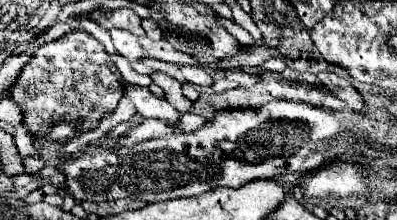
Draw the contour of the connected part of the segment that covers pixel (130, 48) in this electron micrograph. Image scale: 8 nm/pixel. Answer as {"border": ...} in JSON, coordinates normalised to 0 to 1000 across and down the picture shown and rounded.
{"border":[[[290,132],[290,141],[280,141],[280,177],[285,177],[290,223],[295,223],[305,250],[315,250],[325,277],[350,268],[350,259],[360,250],[360,223],[355,223],[355,205],[345,195],[345,168],[340,168],[335,150]]]}

